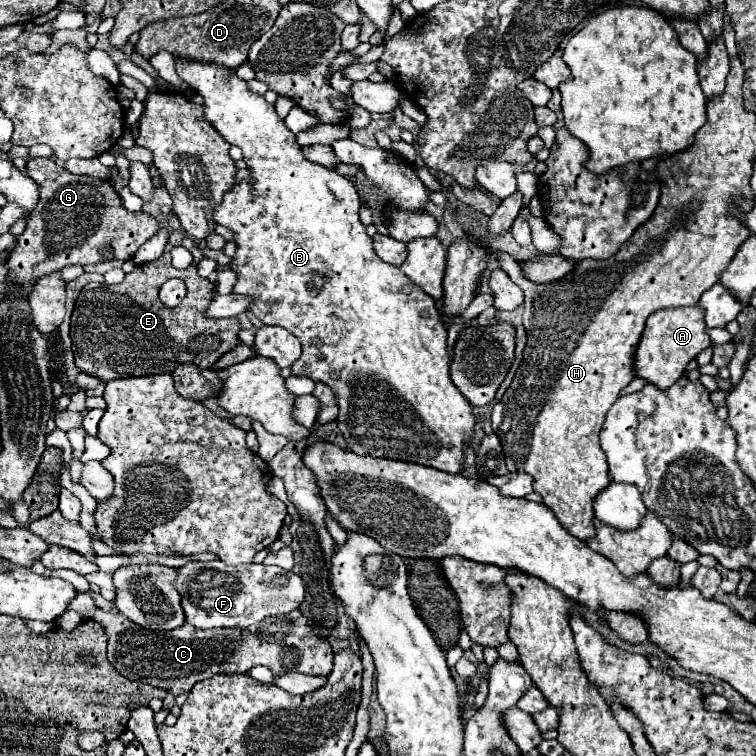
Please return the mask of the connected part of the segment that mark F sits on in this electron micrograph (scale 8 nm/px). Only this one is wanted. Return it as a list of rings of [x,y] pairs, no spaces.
[[[222,560],[186,562],[178,568],[176,588],[180,588],[186,622],[196,628],[244,628],[264,620],[266,616],[288,614],[304,600],[304,580],[298,574],[266,564],[228,566]]]

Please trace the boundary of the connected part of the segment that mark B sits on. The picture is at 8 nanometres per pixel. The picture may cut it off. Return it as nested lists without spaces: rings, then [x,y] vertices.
[[[178,58],[176,60],[176,72],[198,94],[204,96],[204,106],[206,106],[206,110],[204,110],[206,114],[204,116],[212,122],[214,128],[218,128],[218,132],[230,144],[236,144],[236,146],[242,148],[244,160],[246,160],[248,168],[252,170],[248,180],[238,182],[232,190],[228,190],[224,194],[222,204],[218,204],[216,212],[214,212],[214,222],[216,224],[228,226],[230,230],[236,232],[238,252],[232,258],[232,270],[238,274],[238,282],[236,282],[234,294],[250,294],[256,300],[250,310],[264,324],[282,326],[282,328],[292,332],[302,342],[304,354],[296,360],[296,364],[292,364],[292,374],[308,376],[314,382],[326,382],[326,384],[330,384],[334,388],[336,398],[338,398],[338,406],[340,406],[340,414],[338,414],[336,422],[338,422],[338,428],[342,430],[342,434],[344,434],[344,438],[348,442],[348,450],[352,450],[356,454],[378,456],[378,458],[416,462],[416,464],[432,466],[432,468],[448,472],[448,474],[460,474],[464,470],[464,462],[466,462],[466,456],[464,456],[466,446],[472,446],[476,416],[472,414],[470,402],[460,394],[460,390],[450,380],[450,356],[448,356],[448,350],[446,350],[446,338],[448,338],[446,326],[440,320],[440,314],[436,310],[436,302],[420,286],[416,286],[398,266],[382,262],[380,256],[374,252],[374,242],[366,234],[366,226],[360,222],[360,216],[358,216],[360,198],[358,198],[358,192],[354,188],[354,182],[344,178],[344,176],[340,176],[338,172],[334,172],[330,168],[324,168],[320,164],[314,164],[314,162],[306,160],[302,156],[302,148],[296,142],[296,134],[290,132],[286,128],[286,124],[278,118],[274,106],[268,104],[264,100],[264,96],[250,92],[246,82],[240,80],[234,70],[226,70],[224,66],[218,66],[218,64],[204,64],[204,62],[196,62],[196,60]]]

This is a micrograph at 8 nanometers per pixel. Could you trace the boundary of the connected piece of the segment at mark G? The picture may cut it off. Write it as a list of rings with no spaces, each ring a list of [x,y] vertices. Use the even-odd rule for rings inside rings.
[[[30,158],[26,174],[40,186],[40,204],[36,212],[28,216],[26,230],[16,238],[10,250],[6,262],[10,272],[2,282],[4,290],[14,288],[28,296],[40,276],[74,264],[90,266],[102,262],[100,248],[110,250],[114,260],[130,260],[160,228],[158,220],[148,212],[128,212],[110,180],[72,174],[50,158]]]

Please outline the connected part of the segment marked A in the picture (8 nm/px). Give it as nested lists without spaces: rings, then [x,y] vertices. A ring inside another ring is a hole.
[[[696,304],[696,306],[658,310],[648,316],[646,328],[642,332],[640,348],[636,350],[638,376],[646,378],[650,384],[656,384],[658,388],[670,388],[684,374],[688,362],[694,360],[708,344],[710,344],[710,336],[706,334],[702,306]]]

